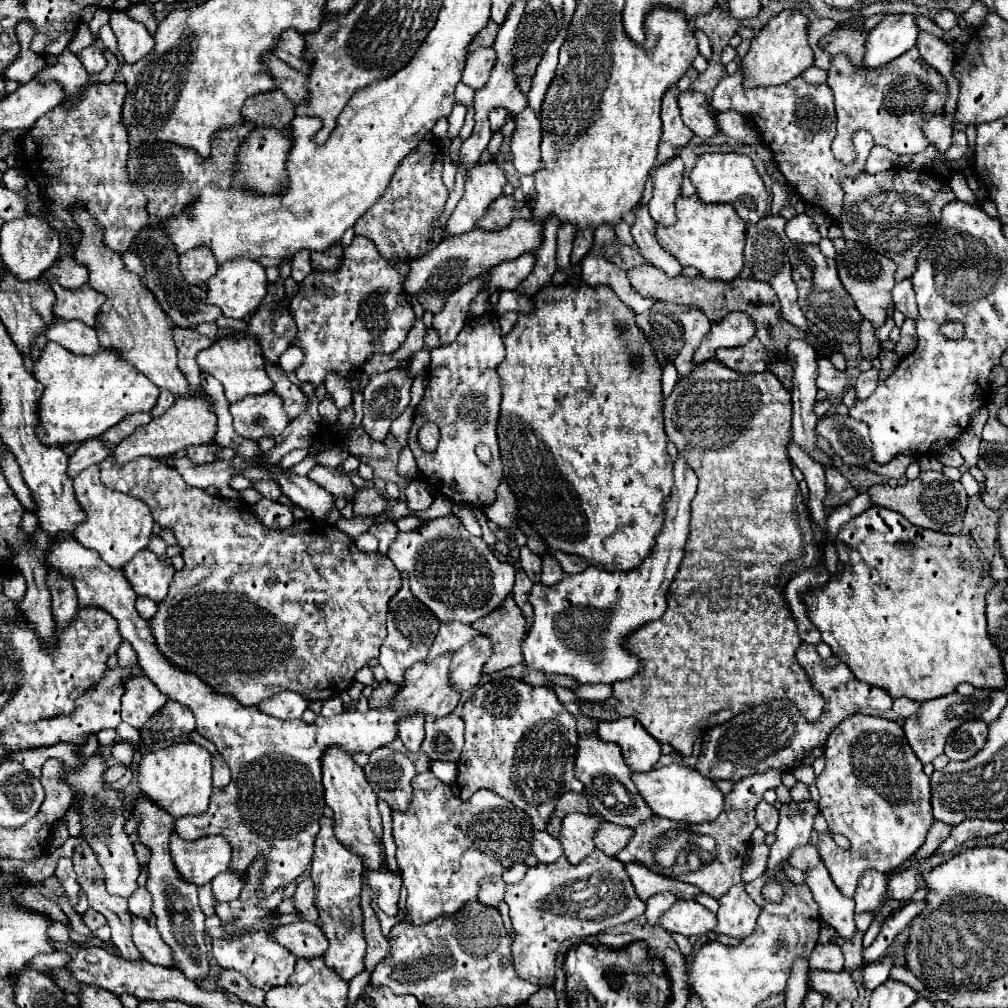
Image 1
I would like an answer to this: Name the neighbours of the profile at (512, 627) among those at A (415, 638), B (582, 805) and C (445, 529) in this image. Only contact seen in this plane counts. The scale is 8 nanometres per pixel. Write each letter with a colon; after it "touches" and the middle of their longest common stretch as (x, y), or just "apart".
A: apart
B: apart
C: touches (491, 611)

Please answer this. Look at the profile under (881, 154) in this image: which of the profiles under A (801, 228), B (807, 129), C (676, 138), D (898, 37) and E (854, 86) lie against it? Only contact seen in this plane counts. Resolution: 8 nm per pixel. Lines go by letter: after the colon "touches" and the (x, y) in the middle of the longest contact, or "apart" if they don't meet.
A: apart
B: touches (867, 157)
C: apart
D: apart
E: touches (888, 149)

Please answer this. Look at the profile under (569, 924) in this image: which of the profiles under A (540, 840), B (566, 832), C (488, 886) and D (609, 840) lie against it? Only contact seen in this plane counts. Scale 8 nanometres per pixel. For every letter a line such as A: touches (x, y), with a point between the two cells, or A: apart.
A: touches (550, 862)
B: touches (580, 860)
C: touches (504, 891)
D: touches (604, 852)

